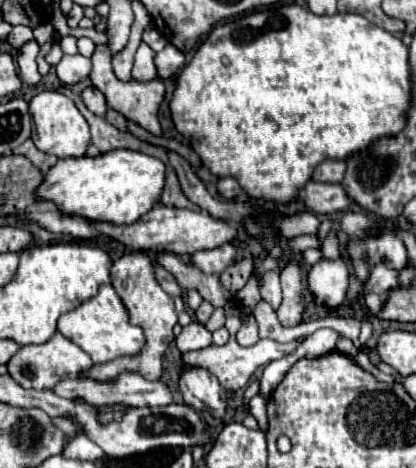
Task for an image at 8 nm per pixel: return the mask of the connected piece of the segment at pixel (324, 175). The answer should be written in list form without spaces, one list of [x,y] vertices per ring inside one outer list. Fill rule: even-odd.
[[[325,159],[321,161],[313,171],[313,181],[325,181],[325,183],[339,183],[345,173],[345,161],[339,159]]]

